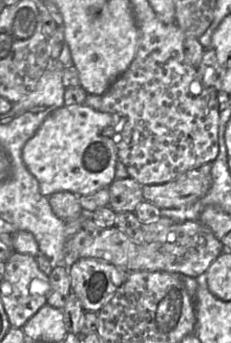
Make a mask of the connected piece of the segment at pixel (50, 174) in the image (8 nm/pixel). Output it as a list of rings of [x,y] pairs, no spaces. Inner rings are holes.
[[[85,104],[60,107],[47,116],[25,143],[22,159],[37,179],[40,193],[45,197],[62,191],[82,196],[108,188],[116,179],[118,161],[113,118],[109,113],[94,110]]]

